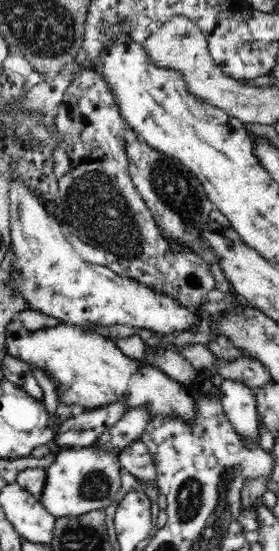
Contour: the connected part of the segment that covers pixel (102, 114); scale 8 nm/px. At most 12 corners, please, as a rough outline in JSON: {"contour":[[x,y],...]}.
{"contour":[[80,69],[54,148],[63,233],[196,309],[210,266],[170,245],[136,189],[131,131]]}

